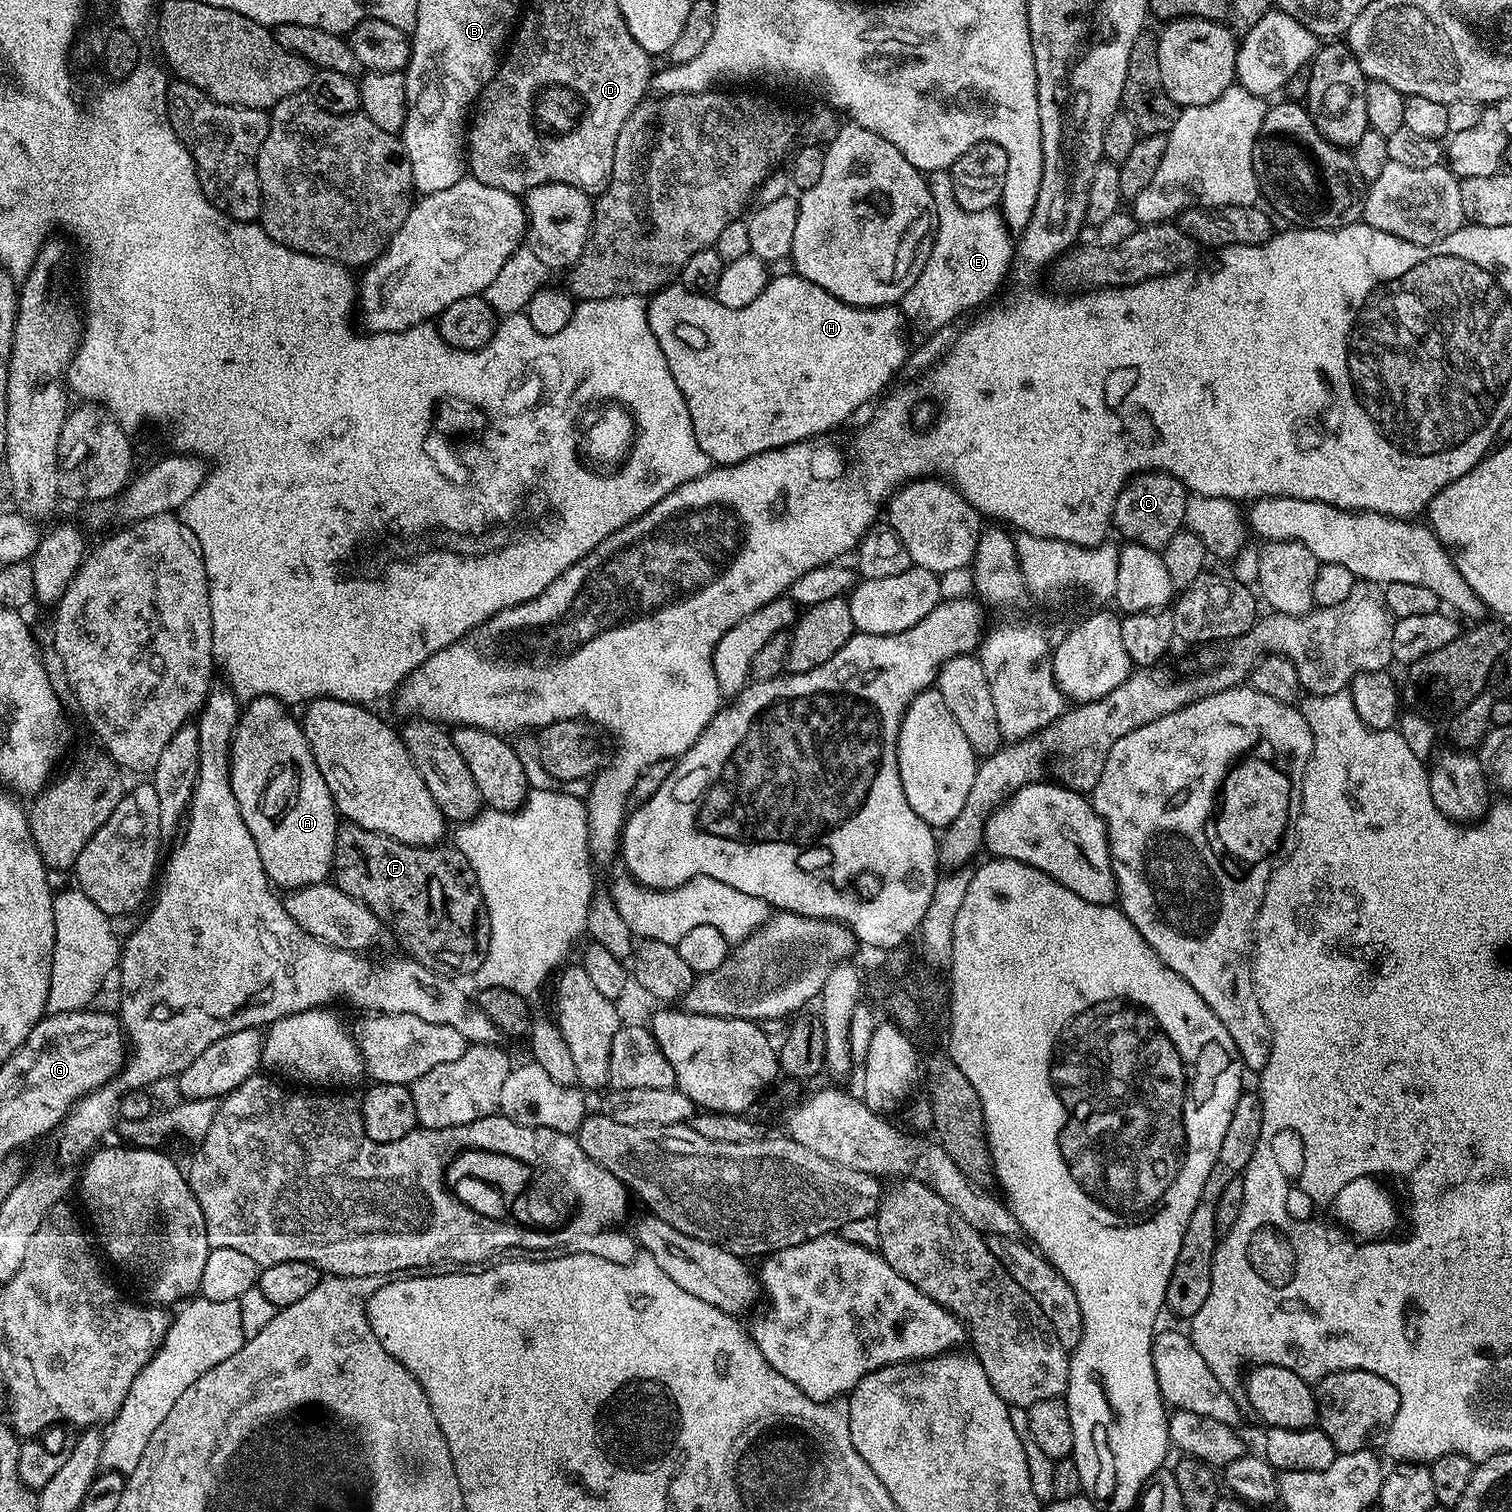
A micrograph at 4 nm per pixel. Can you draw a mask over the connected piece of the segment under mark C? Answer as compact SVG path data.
M1142 472L1133 476L1114 502L1112 523L1115 531L1120 531L1125 541L1163 550L1166 542L1170 542L1170 538L1185 527L1184 515L1189 495L1184 483L1168 472Z

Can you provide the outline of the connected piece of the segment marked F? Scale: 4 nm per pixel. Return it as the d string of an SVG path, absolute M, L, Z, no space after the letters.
M344 822L336 829L336 853L332 855L332 866L334 869L334 883L337 888L341 888L350 898L361 900L369 910L379 918L381 925L392 927L392 932L396 935L396 940L405 948L407 955L416 960L422 966L434 970L439 976L449 978L461 978L460 976L471 977L479 967L482 966L483 959L486 958L488 943L491 938L490 918L487 908L484 905L482 890L479 889L478 878L475 877L474 870L471 869L470 862L466 856L459 852L455 846L417 846L414 844L403 844L386 834L378 834L374 830L366 830L362 826L351 822Z

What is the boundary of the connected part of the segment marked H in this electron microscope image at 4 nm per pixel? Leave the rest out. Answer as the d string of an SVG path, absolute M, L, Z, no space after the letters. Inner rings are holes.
M789 274L785 280L773 279L750 306L744 306L742 309L730 309L730 307L720 304L711 295L685 288L679 282L673 282L666 285L665 288L661 288L647 301L647 305L650 330L658 338L658 344L662 346L662 354L670 366L670 374L674 374L674 382L678 382L678 390L682 390L682 394L686 398L686 406L690 410L690 422L694 426L698 446L708 455L709 461L716 466L740 464L746 458L769 452L775 448L785 448L803 440L823 437L831 428L846 423L863 404L870 403L876 395L879 397L885 391L883 388L891 382L892 375L899 368L901 371L905 367L910 355L910 343L908 344L907 338L904 337L906 321L904 313L900 311L899 307L859 308L850 306L846 302L834 298L834 294L822 290L822 286L804 280L795 274Z

